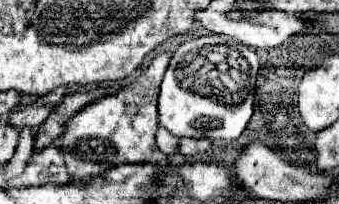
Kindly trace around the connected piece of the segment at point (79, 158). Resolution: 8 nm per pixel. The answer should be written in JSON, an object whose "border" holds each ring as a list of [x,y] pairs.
{"border":[[[173,49],[161,51],[149,63],[149,67],[129,85],[121,87],[113,95],[105,95],[87,107],[83,107],[77,115],[73,115],[65,123],[63,139],[63,155],[67,169],[71,173],[71,181],[89,181],[97,175],[103,175],[107,169],[119,163],[153,163],[161,167],[171,167],[163,157],[155,143],[157,123],[157,93],[163,79],[163,73],[169,65]]]}

